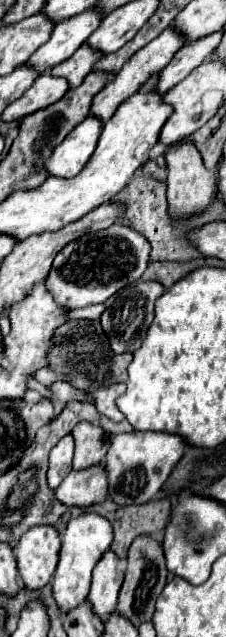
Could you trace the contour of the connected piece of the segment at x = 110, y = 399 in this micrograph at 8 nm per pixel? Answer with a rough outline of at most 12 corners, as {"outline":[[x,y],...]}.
{"outline":[[126,384],[94,390],[96,408],[114,422],[124,420],[116,408],[116,398]]}

